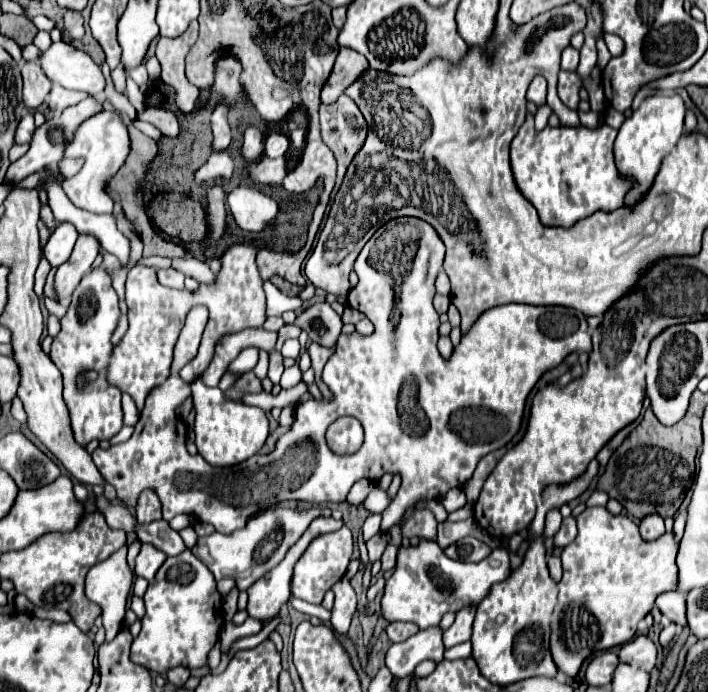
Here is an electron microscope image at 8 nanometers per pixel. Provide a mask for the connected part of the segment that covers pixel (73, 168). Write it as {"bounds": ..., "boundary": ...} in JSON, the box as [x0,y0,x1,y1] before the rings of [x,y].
{"bounds":[56,158,84,176],"boundary":[[[62,158],[60,162],[56,162],[56,166],[60,168],[60,172],[62,172],[64,176],[74,176],[74,174],[82,168],[82,164],[84,164],[84,160],[80,160],[80,158],[74,158],[74,160]]]}

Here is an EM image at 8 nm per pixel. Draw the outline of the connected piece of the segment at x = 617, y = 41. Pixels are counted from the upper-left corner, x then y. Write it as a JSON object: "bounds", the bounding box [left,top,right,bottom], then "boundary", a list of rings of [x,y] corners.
{"bounds":[604,34,624,56],"boundary":[[[604,34],[604,42],[606,42],[606,46],[608,46],[612,56],[620,56],[624,52],[624,42],[622,42],[620,36],[616,36],[616,34]]]}

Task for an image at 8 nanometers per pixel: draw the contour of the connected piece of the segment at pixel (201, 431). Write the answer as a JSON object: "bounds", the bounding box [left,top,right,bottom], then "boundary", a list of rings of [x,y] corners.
{"bounds":[192,380,268,466],"boundary":[[[202,380],[192,382],[192,400],[194,400],[195,445],[198,454],[212,466],[232,466],[248,460],[258,454],[268,436],[268,420],[264,410],[256,406],[246,406],[242,402],[226,400],[220,388],[208,388]]]}

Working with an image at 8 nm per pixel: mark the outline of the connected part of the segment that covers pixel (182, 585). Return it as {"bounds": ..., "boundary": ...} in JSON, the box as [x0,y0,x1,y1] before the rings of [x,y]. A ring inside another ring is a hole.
{"bounds":[130,550,224,674],"boundary":[[[190,550],[180,556],[166,558],[160,572],[156,572],[156,578],[148,584],[144,604],[146,616],[142,618],[140,634],[132,642],[130,660],[158,674],[164,674],[174,666],[206,666],[208,652],[216,644],[224,624],[222,596],[216,590],[212,572]],[[182,590],[188,590],[186,600],[182,600]]]}

